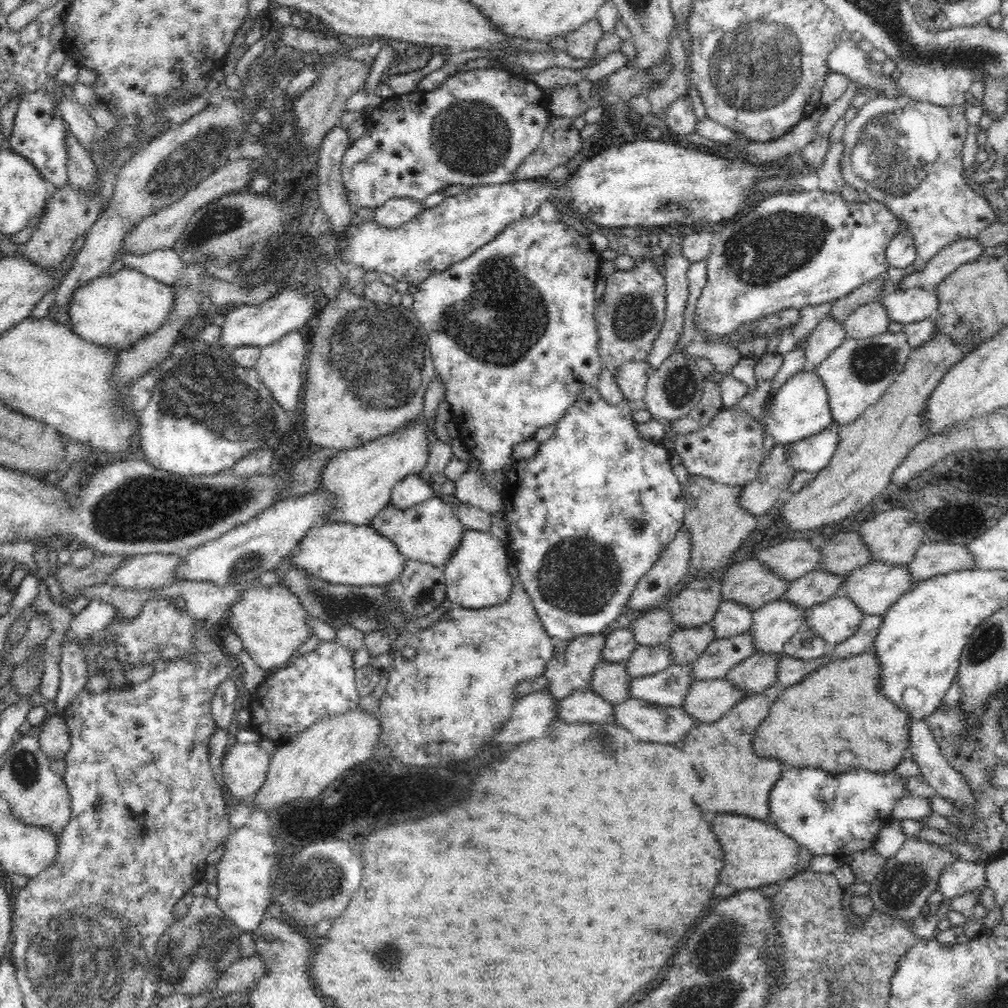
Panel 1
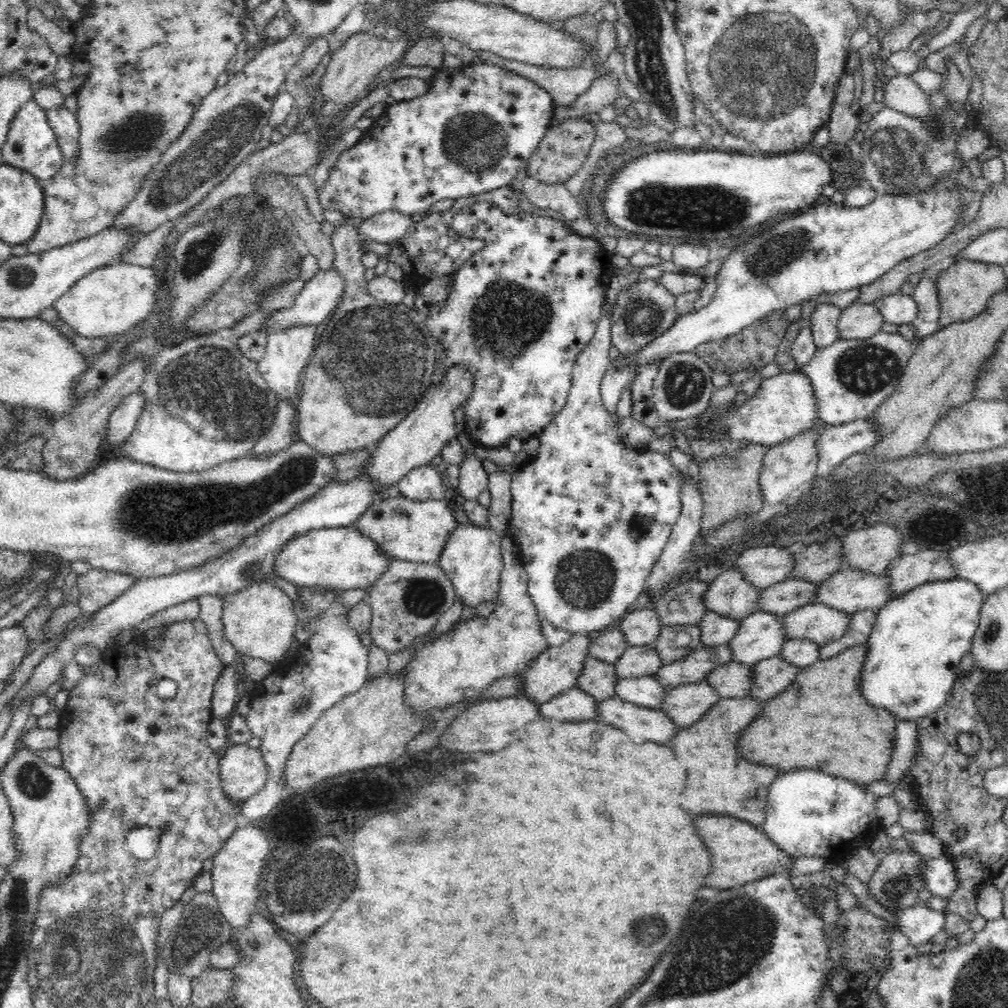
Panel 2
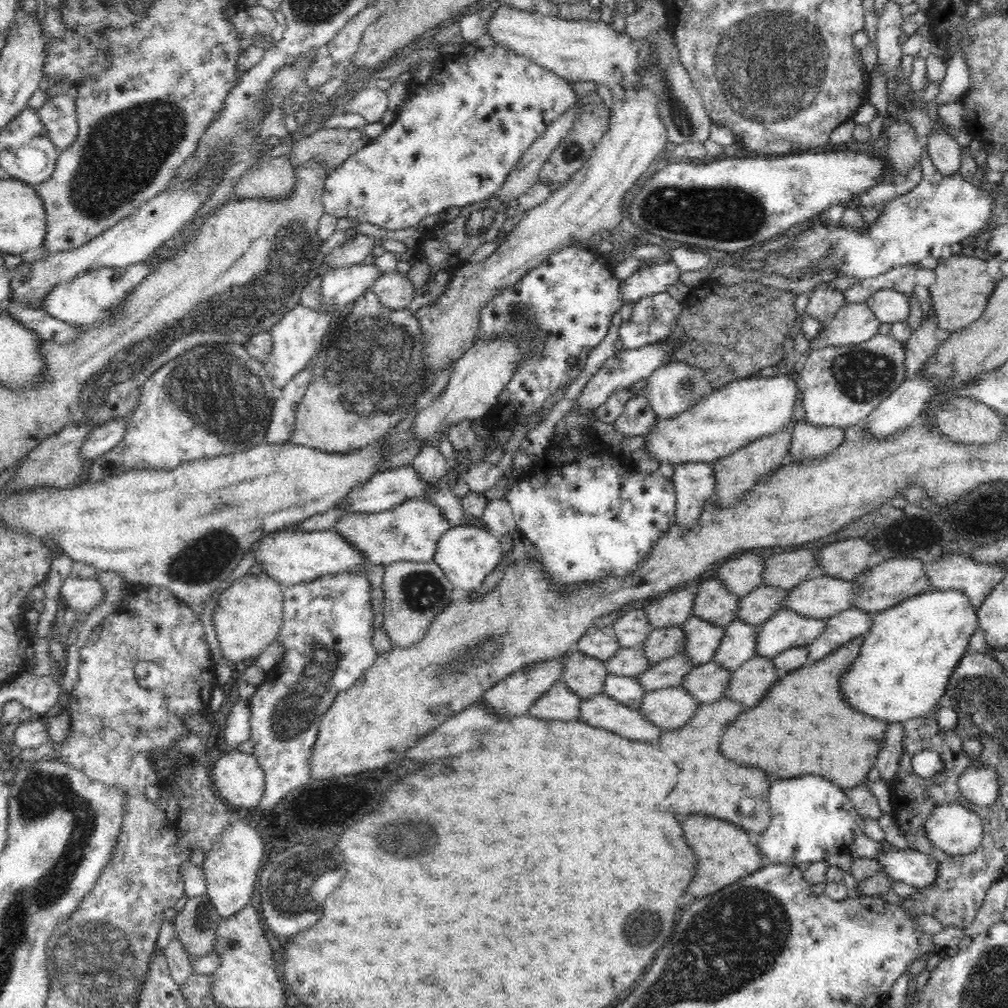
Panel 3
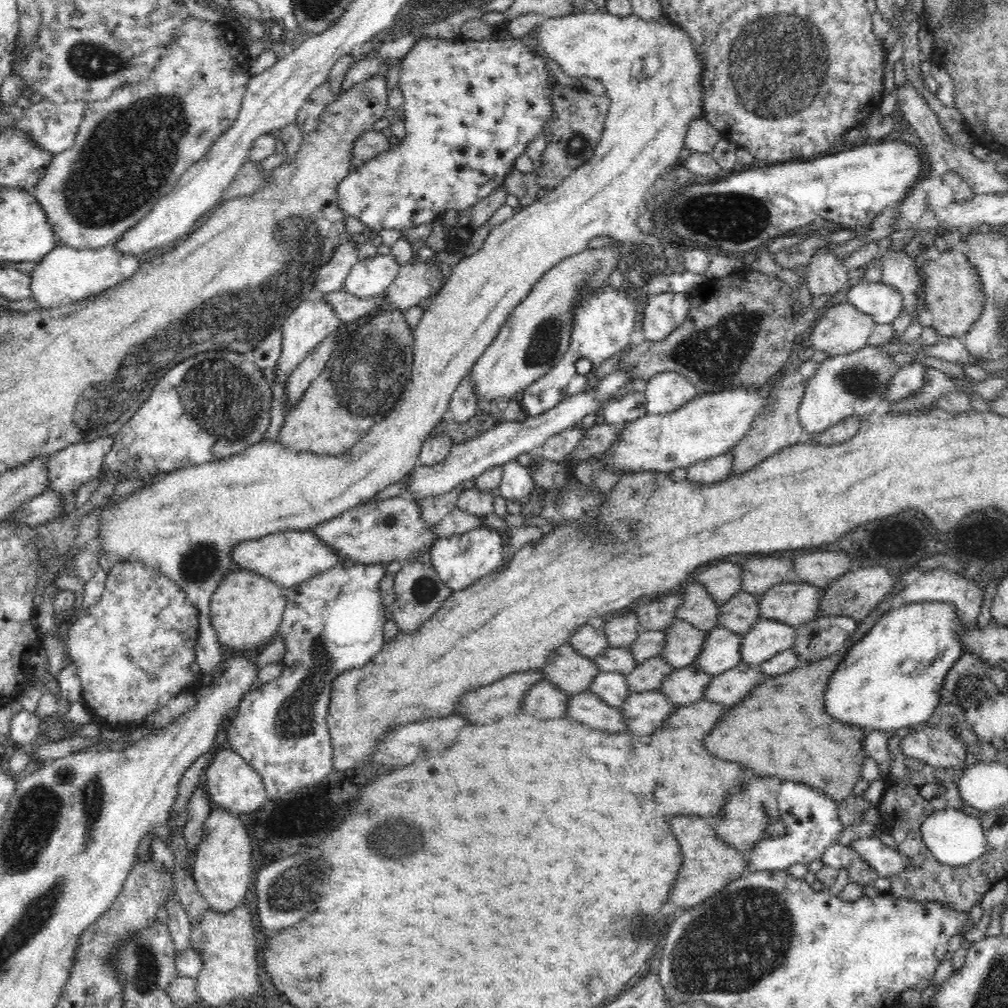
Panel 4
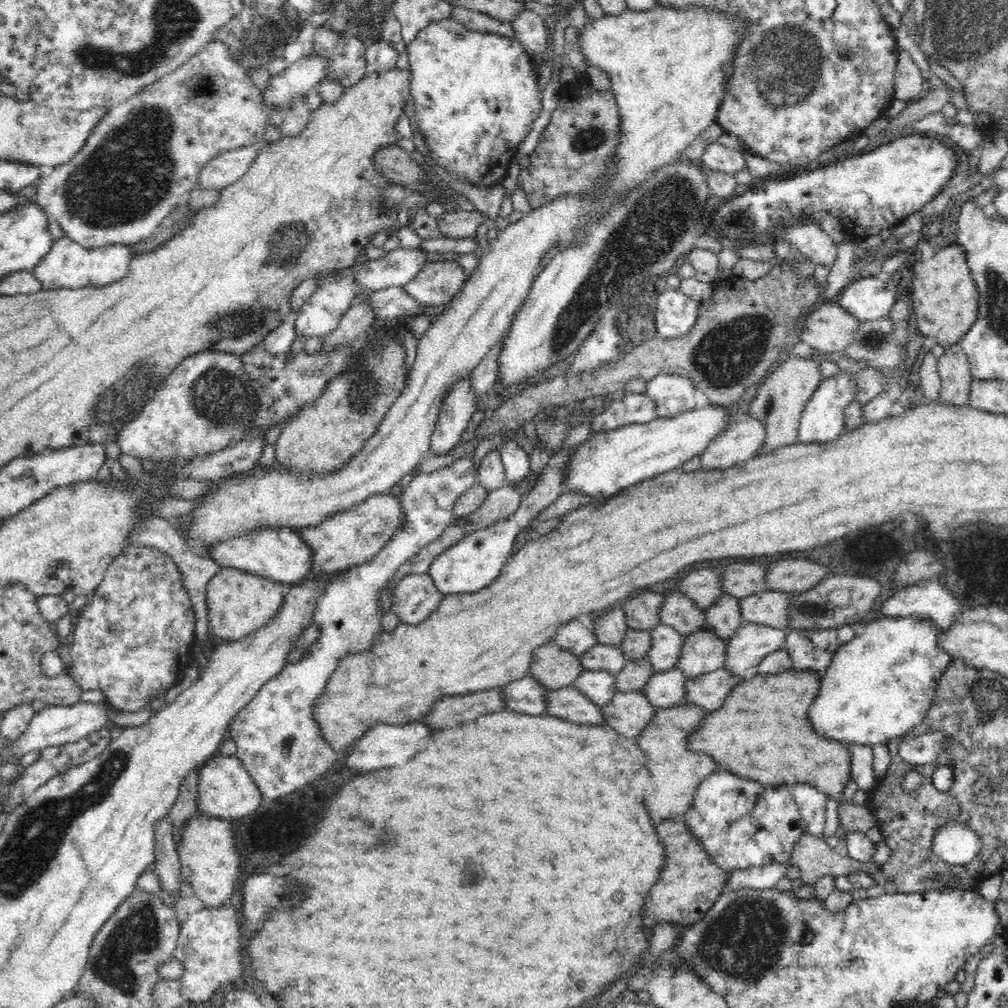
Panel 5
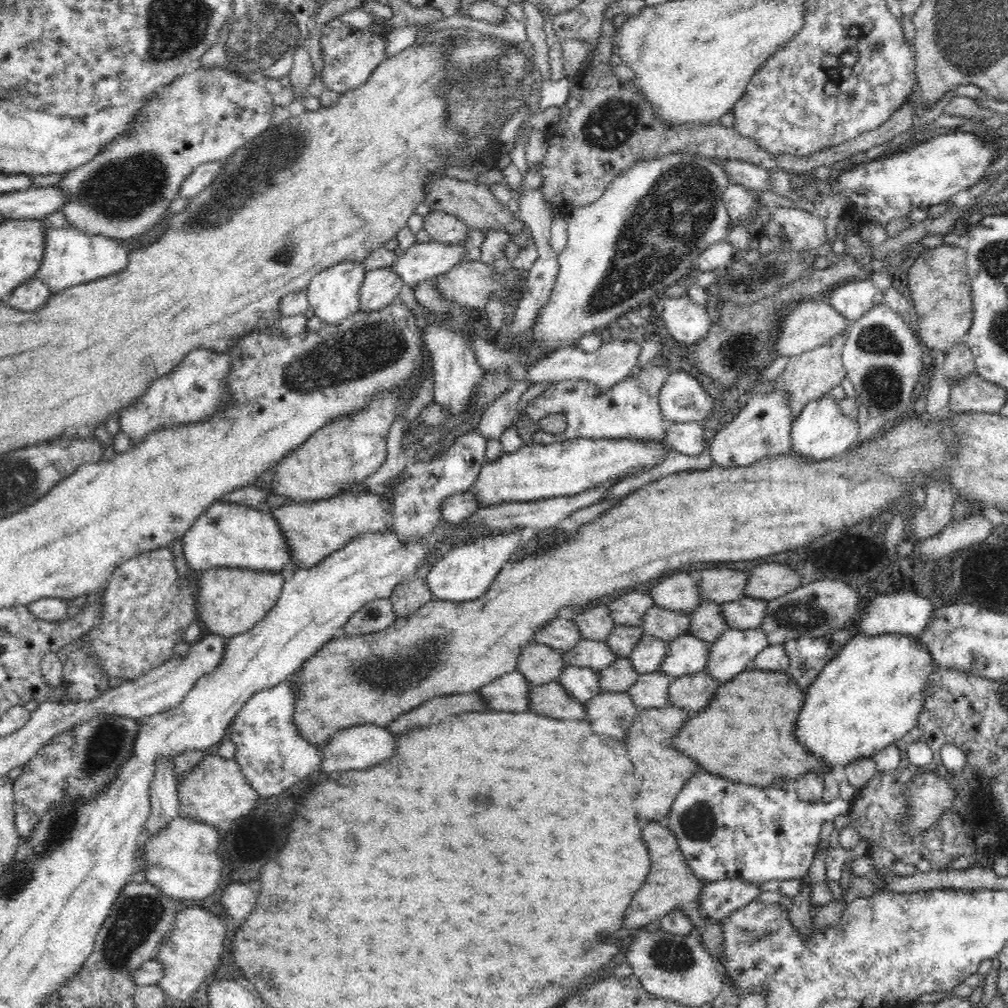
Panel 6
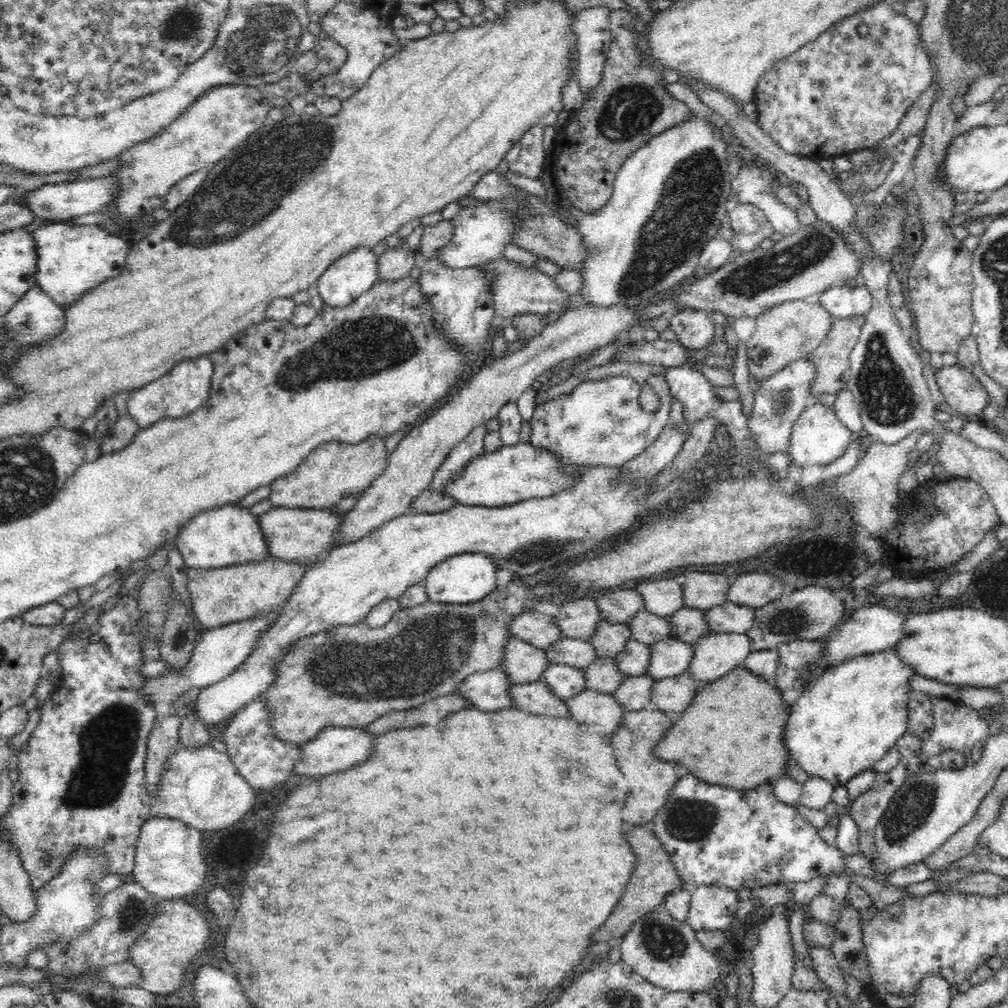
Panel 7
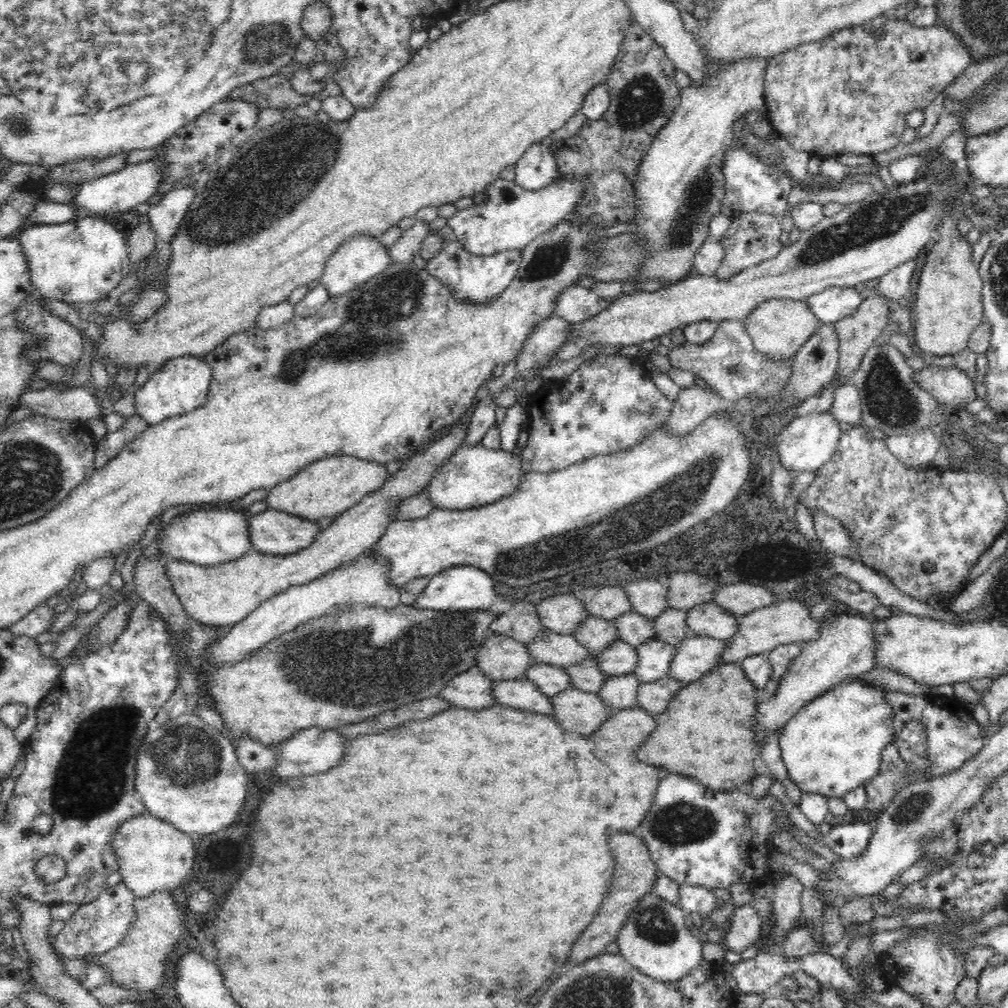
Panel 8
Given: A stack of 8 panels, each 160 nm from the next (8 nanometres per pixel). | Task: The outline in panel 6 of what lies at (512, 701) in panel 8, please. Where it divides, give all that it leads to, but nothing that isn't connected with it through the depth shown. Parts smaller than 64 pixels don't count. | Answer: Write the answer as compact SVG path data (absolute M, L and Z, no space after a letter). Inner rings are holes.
M558 681L540 686L531 686L528 692L530 709L536 714L552 716L558 720L586 719L586 705L566 692Z

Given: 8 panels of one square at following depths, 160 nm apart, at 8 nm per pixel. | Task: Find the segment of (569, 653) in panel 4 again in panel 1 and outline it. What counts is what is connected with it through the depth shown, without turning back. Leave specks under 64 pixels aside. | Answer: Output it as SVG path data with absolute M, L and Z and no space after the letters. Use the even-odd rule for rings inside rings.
M602 660L594 672L590 687L598 695L613 705L622 704L630 699L630 682L632 677L626 673L625 663L611 663Z

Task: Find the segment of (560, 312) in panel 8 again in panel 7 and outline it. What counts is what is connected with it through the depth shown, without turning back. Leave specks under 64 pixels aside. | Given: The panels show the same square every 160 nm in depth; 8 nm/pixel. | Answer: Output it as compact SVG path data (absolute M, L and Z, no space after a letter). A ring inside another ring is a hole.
M504 256L482 263L479 268L485 274L489 274L489 280L491 280L492 302L494 303L493 325L501 325L502 322L510 321L518 314L540 313L545 316L550 312L570 310L571 296L560 290L554 279L547 273L524 267L524 265L510 261Z

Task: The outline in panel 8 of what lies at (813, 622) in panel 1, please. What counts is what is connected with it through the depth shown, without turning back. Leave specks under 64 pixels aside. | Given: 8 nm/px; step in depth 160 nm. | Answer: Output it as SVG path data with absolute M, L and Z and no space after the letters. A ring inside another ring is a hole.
M704 635L687 636L676 647L677 652L668 674L686 685L700 680L722 664L721 657L727 648L726 644L726 640Z

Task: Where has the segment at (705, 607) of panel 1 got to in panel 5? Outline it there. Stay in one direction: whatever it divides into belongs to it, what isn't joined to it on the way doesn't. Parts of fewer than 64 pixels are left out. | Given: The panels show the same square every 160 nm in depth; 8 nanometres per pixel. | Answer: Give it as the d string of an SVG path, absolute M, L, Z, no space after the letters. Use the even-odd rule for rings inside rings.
M646 592L644 594L635 593L625 600L621 607L626 613L628 628L650 632L660 625L660 608L664 604L665 597L666 594Z

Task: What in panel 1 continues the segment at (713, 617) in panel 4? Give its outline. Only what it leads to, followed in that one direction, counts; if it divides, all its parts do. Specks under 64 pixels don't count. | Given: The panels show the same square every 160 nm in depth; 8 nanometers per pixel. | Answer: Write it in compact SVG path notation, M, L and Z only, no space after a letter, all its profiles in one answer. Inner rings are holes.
M754 558L729 564L722 581L722 600L742 603L752 612L763 604L782 599L791 584Z

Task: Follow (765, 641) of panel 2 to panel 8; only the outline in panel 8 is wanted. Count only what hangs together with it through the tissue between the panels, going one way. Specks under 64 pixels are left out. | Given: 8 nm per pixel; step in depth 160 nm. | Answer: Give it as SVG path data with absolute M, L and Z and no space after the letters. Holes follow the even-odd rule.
M656 638L637 648L639 662L634 670L642 683L650 683L668 675L677 648Z

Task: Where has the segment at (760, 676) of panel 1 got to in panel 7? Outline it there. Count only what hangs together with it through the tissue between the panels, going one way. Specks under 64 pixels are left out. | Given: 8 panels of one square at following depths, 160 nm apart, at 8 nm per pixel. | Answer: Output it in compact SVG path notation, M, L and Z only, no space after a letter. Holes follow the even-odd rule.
M648 674L628 677L612 695L625 711L639 711L651 707L650 696L654 678Z

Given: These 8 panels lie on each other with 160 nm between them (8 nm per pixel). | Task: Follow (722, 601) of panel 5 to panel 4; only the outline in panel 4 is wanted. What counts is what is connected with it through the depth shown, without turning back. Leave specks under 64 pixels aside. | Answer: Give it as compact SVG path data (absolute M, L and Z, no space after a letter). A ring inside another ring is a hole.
M741 591L721 606L718 626L744 636L760 619L760 595Z

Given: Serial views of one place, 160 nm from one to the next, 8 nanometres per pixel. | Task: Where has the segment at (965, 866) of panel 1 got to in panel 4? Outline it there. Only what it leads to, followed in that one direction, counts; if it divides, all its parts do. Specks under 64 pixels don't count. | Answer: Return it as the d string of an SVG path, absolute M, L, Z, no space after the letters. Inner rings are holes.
M879 836L856 838L849 845L858 856L868 863L879 877L894 876L910 868L910 859L897 849L892 849Z

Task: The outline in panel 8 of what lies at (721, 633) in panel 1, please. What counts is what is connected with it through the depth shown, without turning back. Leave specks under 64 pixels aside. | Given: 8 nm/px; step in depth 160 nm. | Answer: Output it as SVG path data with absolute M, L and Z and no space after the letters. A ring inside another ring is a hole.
M616 641L607 650L592 653L596 663L607 676L622 676L634 672L639 662L637 648L624 641Z

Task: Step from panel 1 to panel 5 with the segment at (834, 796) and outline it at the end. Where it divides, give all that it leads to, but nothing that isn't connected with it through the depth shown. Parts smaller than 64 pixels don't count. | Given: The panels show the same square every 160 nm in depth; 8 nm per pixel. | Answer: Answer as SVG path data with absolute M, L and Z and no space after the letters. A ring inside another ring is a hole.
M809 784L793 785L790 789L794 803L805 822L806 834L822 836L826 820L824 812L826 812L827 796ZM768 863L762 866L749 866L744 870L732 871L726 886L732 890L741 888L752 889L767 889L774 888L788 872L788 868L792 865L790 863Z

